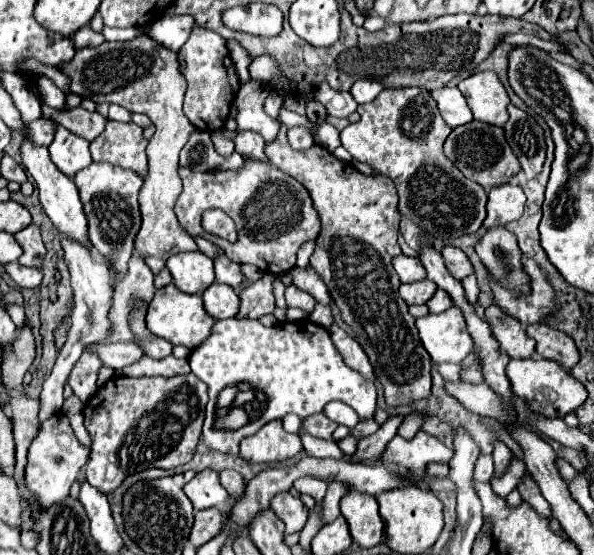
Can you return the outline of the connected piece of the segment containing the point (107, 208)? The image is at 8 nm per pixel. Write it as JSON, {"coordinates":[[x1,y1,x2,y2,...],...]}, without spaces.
{"coordinates":[[92,163,76,173,74,183,80,191,84,213,88,217,88,239,100,251,100,255,104,255,112,267,116,267,116,275,112,279,112,285,116,285,128,269,128,259,134,251,134,237,140,229,138,195,142,179,134,171,112,167,110,163]]}

